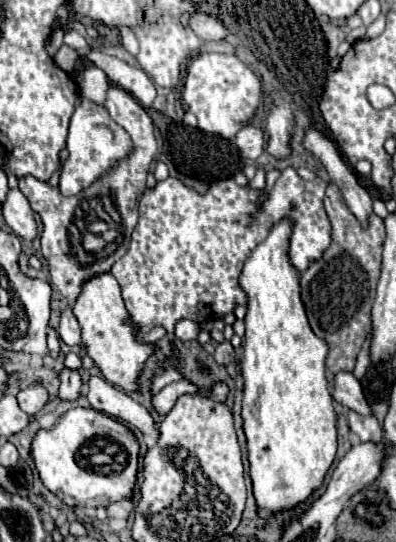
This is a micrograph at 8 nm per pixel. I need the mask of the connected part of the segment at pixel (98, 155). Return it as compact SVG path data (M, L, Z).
M83 97L81 103L75 107L75 113L69 123L67 151L69 151L69 157L65 159L63 169L61 169L59 191L65 197L71 197L71 195L77 195L79 191L87 189L99 177L103 177L121 159L129 157L133 153L133 141L131 141L129 133L111 119L111 115L107 113L107 109L103 105L97 105Z

